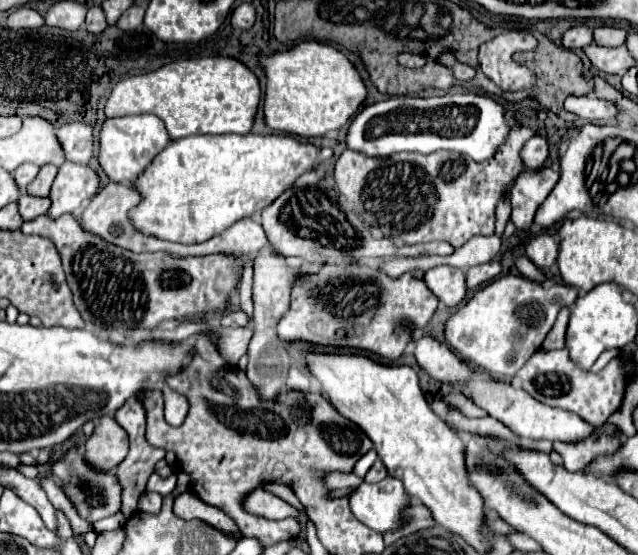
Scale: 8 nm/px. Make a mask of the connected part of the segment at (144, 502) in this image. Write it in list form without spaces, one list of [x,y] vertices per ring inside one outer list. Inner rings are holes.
[[[157,492],[144,493],[139,502],[138,507],[141,512],[148,512],[151,514],[158,514],[162,507],[163,497]]]

